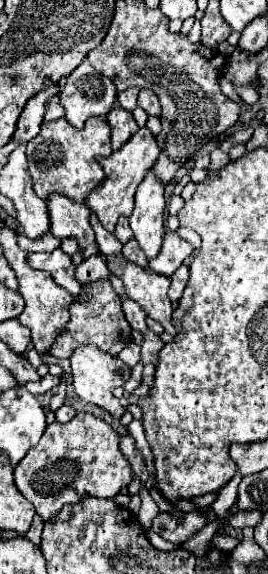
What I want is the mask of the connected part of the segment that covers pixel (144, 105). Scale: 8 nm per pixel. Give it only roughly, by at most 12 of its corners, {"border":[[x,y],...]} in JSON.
{"border":[[140,90],[138,106],[160,116],[160,102],[152,90]]}

